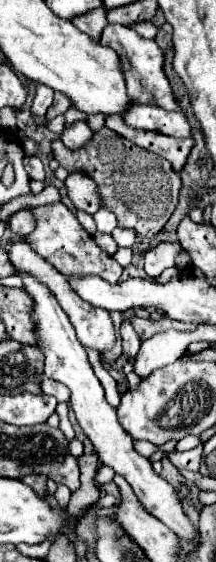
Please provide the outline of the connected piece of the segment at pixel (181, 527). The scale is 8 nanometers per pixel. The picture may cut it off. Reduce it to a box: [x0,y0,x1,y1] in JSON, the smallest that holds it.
[17,271,199,545]

